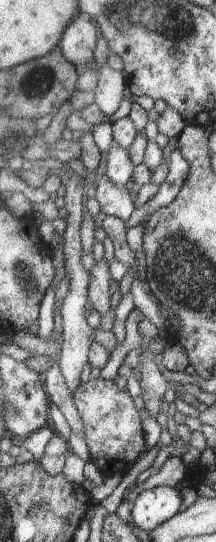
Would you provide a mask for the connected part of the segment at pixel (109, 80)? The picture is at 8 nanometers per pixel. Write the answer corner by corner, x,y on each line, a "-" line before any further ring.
108,65
101,66
98,72
99,83
94,92
96,104
106,117
111,117
119,108
125,97
126,76
122,71
114,70

